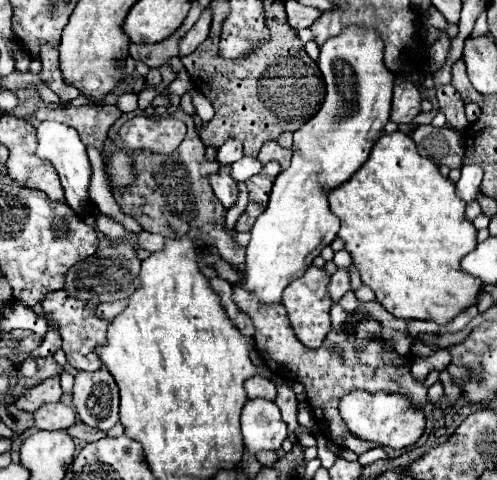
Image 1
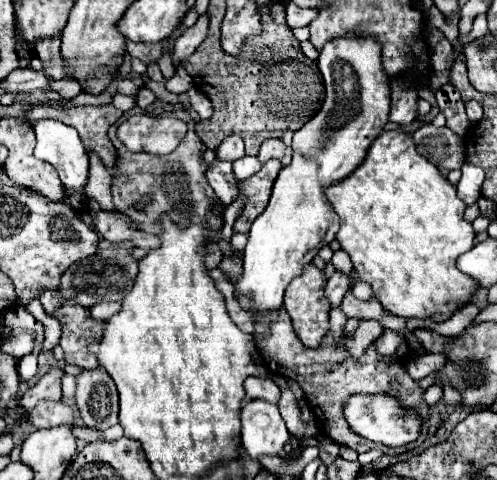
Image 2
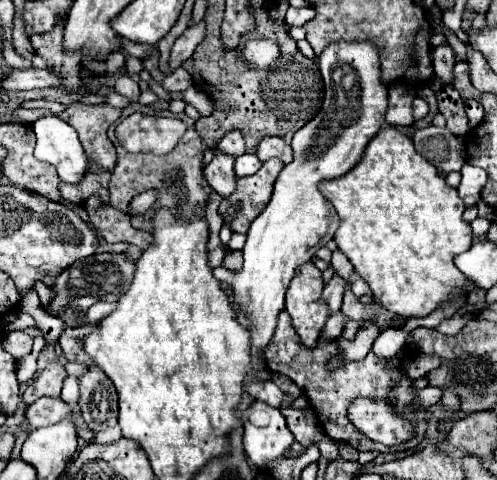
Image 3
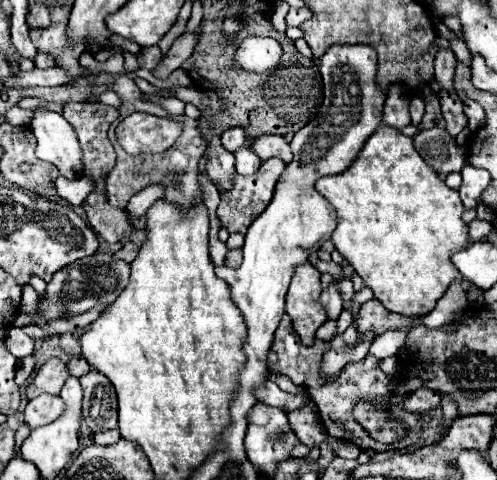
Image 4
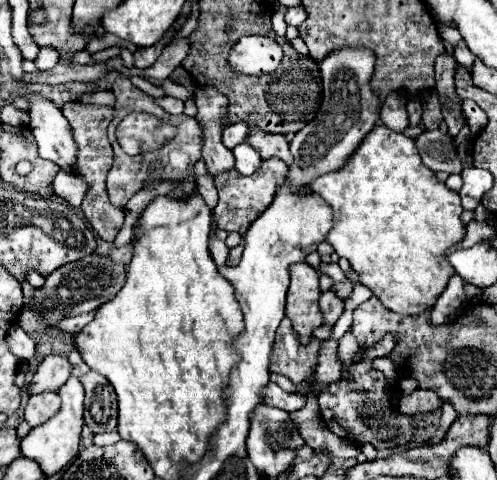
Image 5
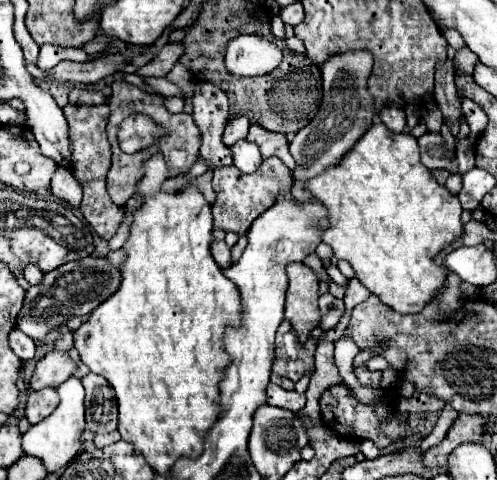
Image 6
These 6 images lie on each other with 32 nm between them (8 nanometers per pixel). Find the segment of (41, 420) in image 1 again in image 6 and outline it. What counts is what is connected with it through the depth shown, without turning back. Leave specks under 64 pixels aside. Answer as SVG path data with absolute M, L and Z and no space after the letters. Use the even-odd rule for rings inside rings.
M42 388L42 392L28 392L26 418L30 424L44 420L58 406L58 394L54 388Z

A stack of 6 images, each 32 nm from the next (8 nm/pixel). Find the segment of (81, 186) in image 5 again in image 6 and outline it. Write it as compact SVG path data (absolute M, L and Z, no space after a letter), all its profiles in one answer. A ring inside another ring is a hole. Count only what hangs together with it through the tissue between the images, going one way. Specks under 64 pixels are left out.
M58 166L58 172L56 172L54 178L52 178L50 190L52 190L52 194L54 194L56 198L66 200L66 202L72 204L74 208L80 206L82 190L80 190L80 184L76 182L72 170L68 170L68 168L64 168L64 166Z

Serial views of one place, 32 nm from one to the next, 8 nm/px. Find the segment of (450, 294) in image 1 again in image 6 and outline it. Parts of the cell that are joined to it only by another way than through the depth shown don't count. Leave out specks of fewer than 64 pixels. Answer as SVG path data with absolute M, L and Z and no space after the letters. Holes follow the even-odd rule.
M374 122L342 160L306 180L304 188L328 210L328 228L320 230L322 242L334 250L338 260L346 260L354 268L356 278L384 304L400 314L418 314L424 304L432 300L440 284L444 286L448 268L434 266L432 256L436 256L446 242L454 242L454 238L462 234L462 206L458 196L452 196L434 180L430 170L424 168L414 136L404 132L396 134L382 122Z

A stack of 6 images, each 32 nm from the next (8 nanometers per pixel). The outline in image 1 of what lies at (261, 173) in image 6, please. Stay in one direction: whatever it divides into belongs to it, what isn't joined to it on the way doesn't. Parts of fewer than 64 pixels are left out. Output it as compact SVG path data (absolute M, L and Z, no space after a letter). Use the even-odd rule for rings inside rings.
M276 160L268 162L262 166L262 172L248 178L246 180L246 188L248 188L248 206L246 210L242 212L242 216L238 218L236 222L236 232L250 232L254 220L264 212L266 204L268 204L268 196L270 196L270 190L272 190L272 184L276 180L280 172L280 164L276 164Z

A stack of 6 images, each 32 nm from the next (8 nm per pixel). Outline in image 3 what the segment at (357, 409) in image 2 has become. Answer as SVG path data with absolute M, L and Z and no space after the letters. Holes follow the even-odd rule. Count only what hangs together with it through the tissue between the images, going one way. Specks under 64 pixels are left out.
M370 398L352 400L348 408L348 418L370 440L386 446L406 442L414 436L414 426L408 420L396 416L392 404L386 400L370 400Z

